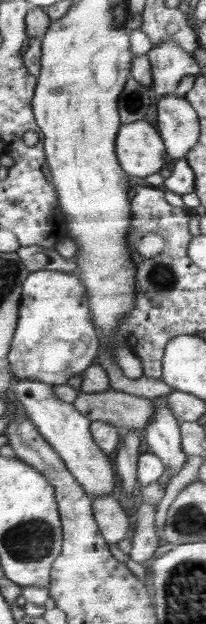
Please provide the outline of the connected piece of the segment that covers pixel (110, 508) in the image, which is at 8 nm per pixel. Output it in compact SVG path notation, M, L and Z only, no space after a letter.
M111 495L91 497L93 517L106 542L115 544L126 539L130 522L124 509Z

